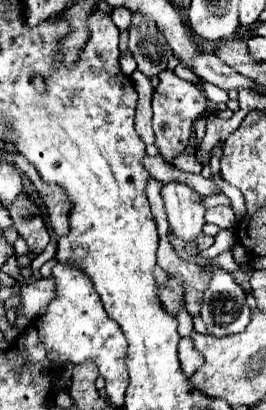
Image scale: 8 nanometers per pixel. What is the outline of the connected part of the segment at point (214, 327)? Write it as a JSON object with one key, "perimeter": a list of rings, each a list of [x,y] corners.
{"perimeter":[[[200,265],[208,271],[210,283],[202,297],[200,317],[212,337],[226,337],[246,329],[250,321],[250,307],[246,305],[246,293],[238,287],[232,275],[216,265]]]}

